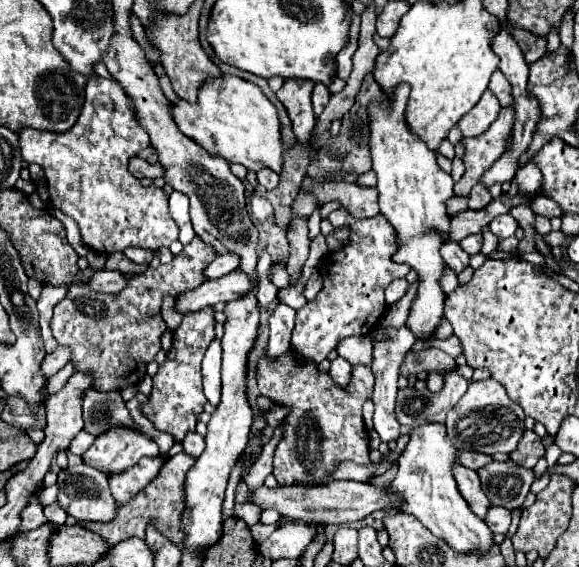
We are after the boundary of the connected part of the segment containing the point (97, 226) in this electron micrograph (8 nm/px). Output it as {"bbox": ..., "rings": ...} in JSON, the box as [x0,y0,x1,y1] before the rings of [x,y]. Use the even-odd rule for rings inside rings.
{"bbox":[19,74,179,254],"rings":[[[99,74],[89,76],[87,86],[85,86],[83,112],[77,124],[69,132],[53,134],[53,132],[39,132],[33,128],[25,128],[19,132],[19,140],[21,140],[23,160],[39,164],[45,172],[51,206],[71,216],[79,224],[81,238],[93,252],[113,254],[113,252],[123,252],[129,246],[147,248],[147,250],[157,252],[159,248],[169,246],[171,242],[177,240],[179,228],[173,222],[173,218],[169,216],[167,196],[163,194],[163,190],[155,186],[143,188],[139,180],[127,168],[129,160],[139,150],[149,148],[149,136],[137,124],[133,106],[129,104],[129,98],[125,96],[123,88],[115,80],[101,78]]]}

